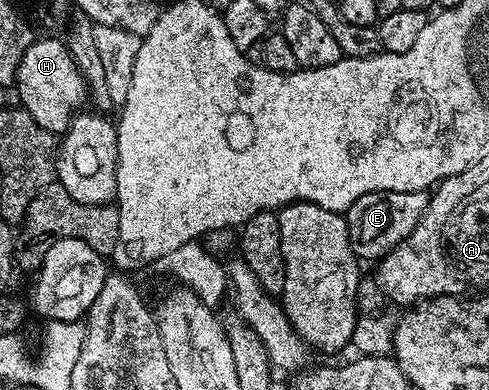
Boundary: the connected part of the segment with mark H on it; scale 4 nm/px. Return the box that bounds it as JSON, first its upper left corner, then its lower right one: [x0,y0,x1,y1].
[16,34,87,134]

